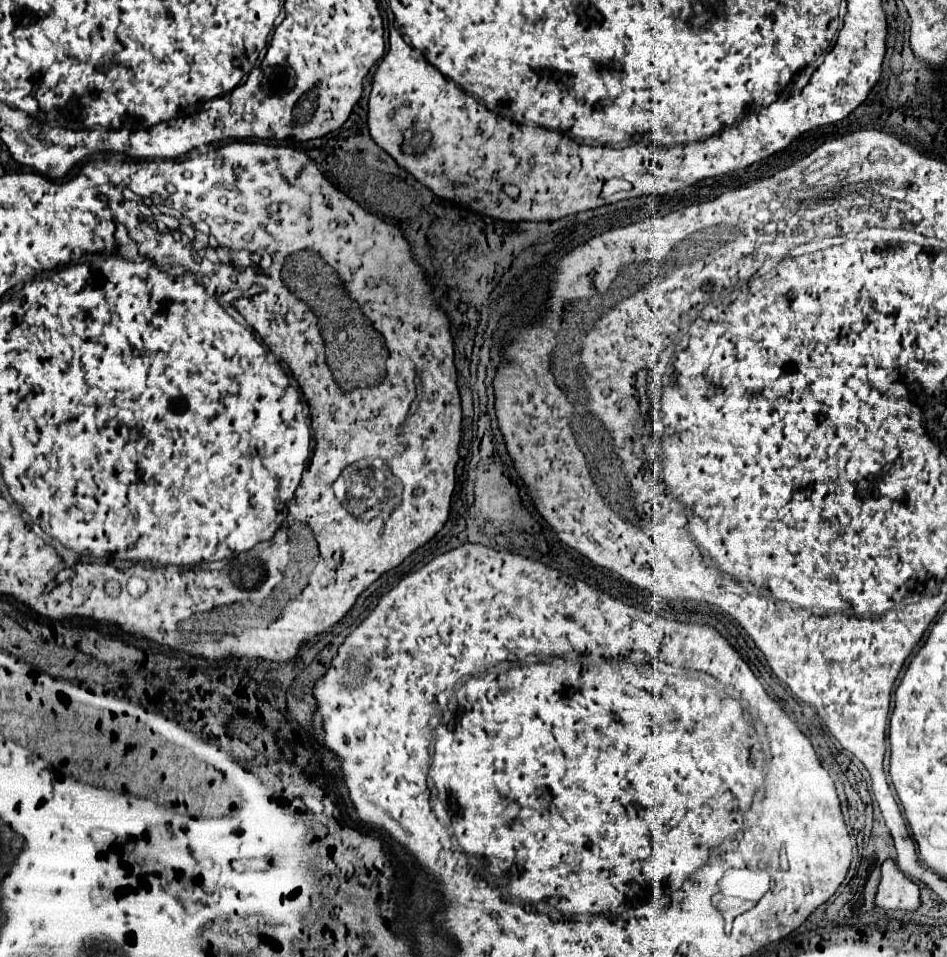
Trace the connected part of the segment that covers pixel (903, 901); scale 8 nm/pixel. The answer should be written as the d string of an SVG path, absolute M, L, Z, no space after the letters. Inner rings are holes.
M894 861L882 865L882 881L876 893L876 905L882 909L902 909L914 911L920 905L920 889L908 879Z

